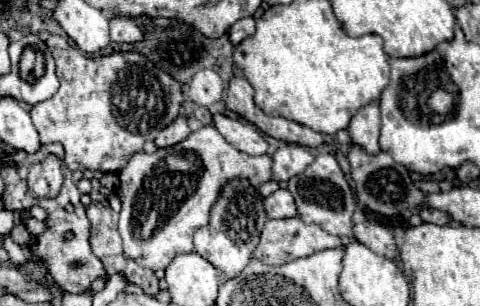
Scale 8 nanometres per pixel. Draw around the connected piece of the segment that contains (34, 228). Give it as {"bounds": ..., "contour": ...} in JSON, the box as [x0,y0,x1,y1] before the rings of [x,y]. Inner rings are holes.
{"bounds":[22,216,48,238],"contour":[[[28,216],[28,218],[22,218],[22,224],[28,228],[28,232],[34,236],[34,238],[38,238],[48,226],[46,226],[46,222],[40,222],[40,220],[34,220],[32,216]]]}

